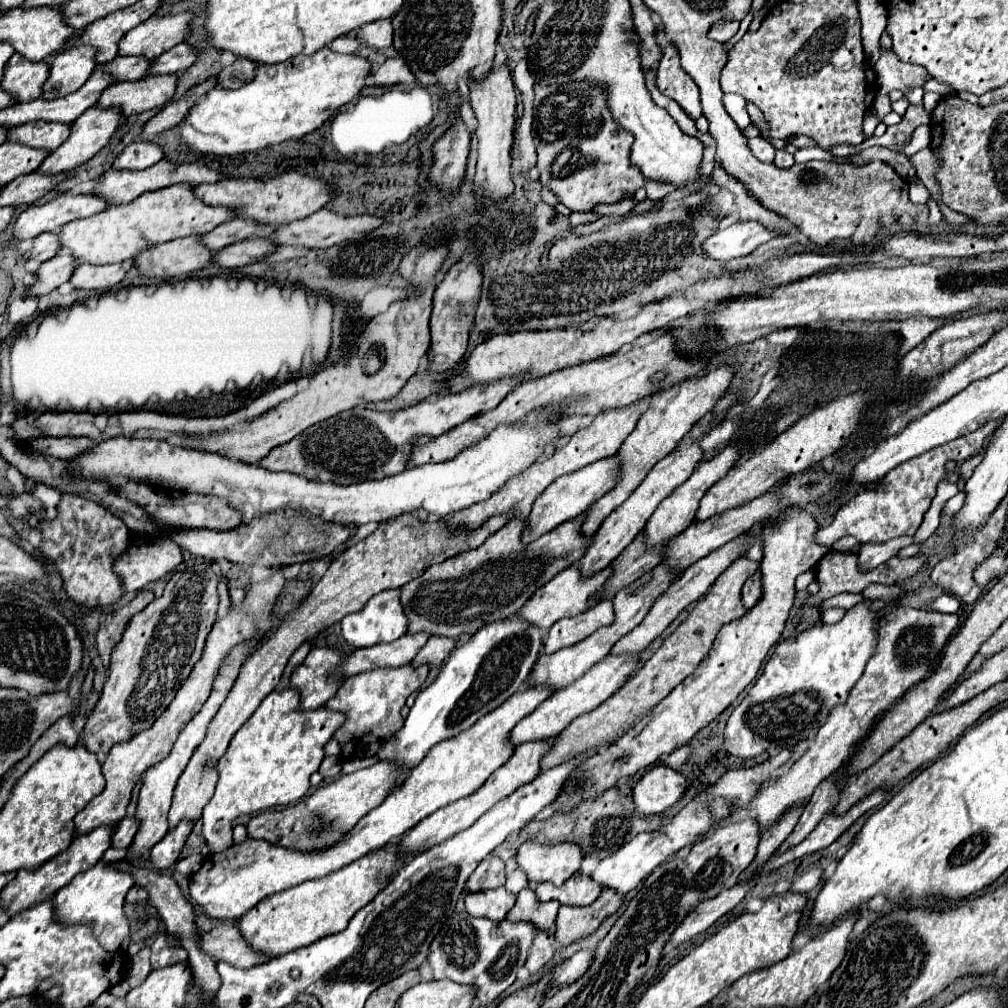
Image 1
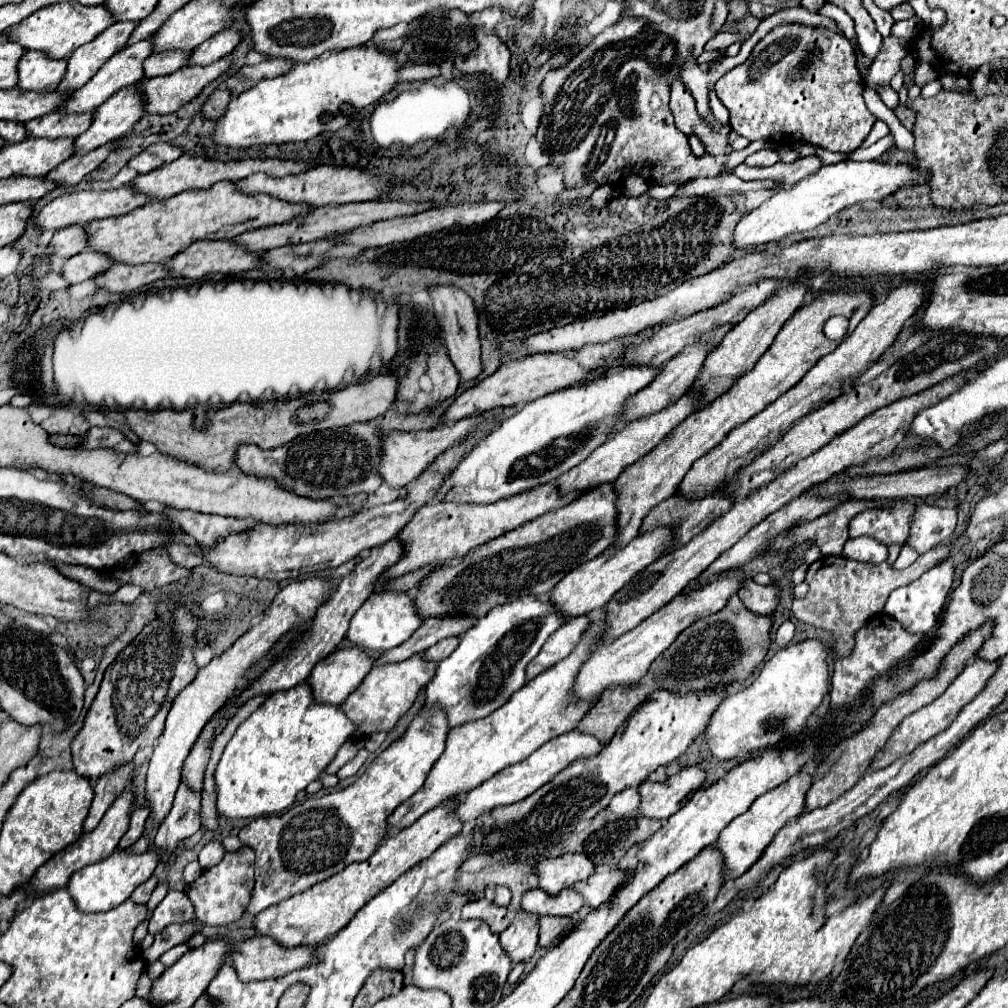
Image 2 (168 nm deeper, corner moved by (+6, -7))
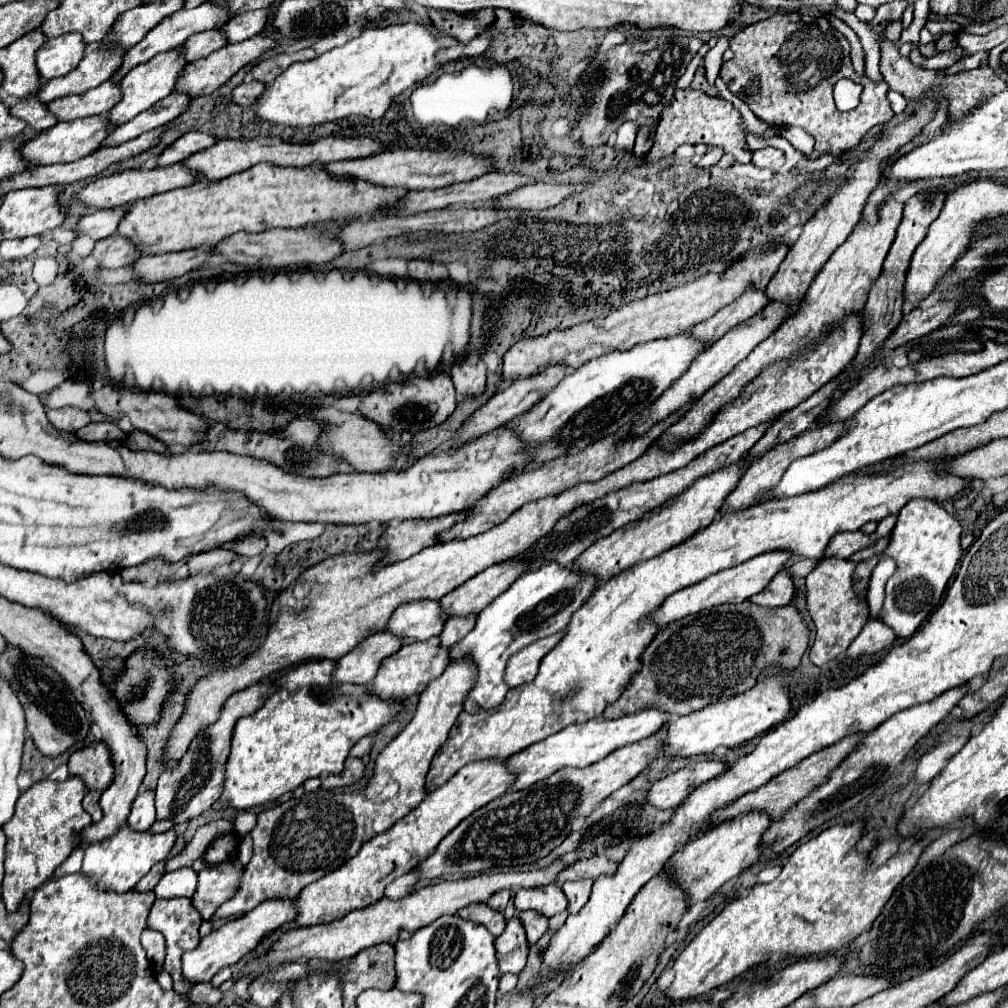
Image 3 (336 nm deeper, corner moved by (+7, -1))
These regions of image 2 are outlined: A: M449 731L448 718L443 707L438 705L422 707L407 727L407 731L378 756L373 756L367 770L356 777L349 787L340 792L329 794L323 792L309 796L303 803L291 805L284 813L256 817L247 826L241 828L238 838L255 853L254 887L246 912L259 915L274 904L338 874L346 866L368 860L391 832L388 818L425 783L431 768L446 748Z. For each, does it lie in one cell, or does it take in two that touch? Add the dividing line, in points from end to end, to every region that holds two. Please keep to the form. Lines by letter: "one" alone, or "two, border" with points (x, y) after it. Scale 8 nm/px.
A: one

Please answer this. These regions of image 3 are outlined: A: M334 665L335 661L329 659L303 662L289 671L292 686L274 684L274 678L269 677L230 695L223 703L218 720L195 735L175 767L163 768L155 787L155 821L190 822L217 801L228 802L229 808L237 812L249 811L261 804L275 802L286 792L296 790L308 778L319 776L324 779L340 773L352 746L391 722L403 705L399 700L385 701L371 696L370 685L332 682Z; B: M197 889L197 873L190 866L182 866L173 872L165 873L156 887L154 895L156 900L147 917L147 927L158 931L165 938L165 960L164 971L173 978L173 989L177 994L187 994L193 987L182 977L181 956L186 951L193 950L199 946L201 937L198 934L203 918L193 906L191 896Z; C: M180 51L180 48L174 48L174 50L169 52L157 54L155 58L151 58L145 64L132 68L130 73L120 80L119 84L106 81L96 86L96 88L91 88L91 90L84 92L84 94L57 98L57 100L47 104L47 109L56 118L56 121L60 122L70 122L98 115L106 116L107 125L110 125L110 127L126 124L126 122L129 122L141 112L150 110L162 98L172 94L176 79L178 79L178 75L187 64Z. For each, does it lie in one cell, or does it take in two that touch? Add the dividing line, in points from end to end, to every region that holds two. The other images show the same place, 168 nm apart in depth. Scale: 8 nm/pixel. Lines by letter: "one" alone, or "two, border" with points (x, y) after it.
A: two, border (280, 684), (253, 713), (243, 715), (233, 725), (224, 764), (223, 789), (218, 800)
B: two, border (190, 898), (179, 896), (156, 899)
C: two, border (119, 84), (121, 96), (110, 108), (106, 116)

